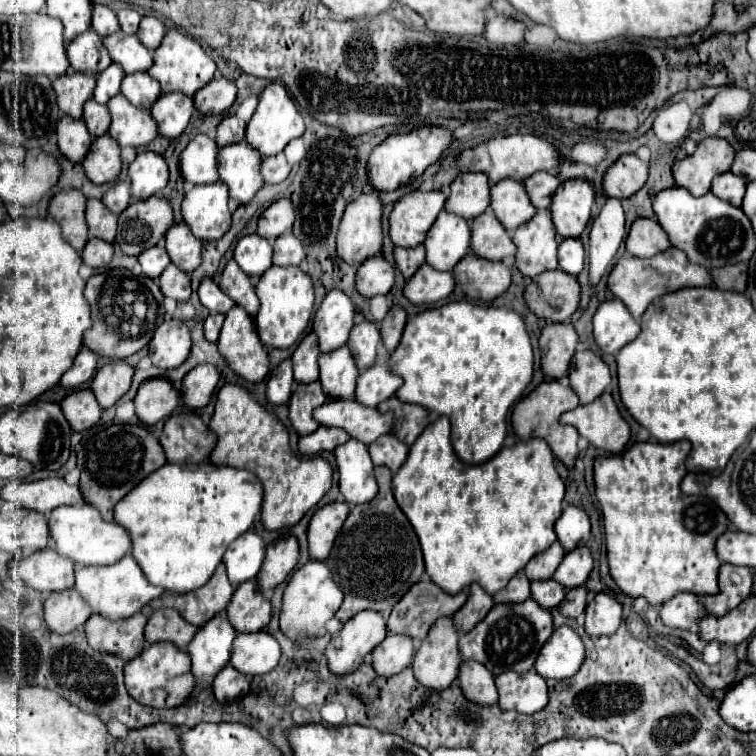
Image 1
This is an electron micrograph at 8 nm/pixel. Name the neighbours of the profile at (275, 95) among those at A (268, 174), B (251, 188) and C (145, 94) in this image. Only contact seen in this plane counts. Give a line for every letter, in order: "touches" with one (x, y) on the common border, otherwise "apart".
A: touches (272, 155)
B: touches (253, 148)
C: apart

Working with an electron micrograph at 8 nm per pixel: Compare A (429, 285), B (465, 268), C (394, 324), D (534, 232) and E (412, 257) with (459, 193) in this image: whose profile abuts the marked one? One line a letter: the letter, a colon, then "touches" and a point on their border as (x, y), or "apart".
A: apart
B: apart
C: apart
D: apart
E: apart

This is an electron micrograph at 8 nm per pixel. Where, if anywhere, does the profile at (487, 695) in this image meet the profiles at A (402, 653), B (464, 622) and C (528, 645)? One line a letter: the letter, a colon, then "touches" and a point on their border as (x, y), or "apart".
A: apart
B: apart
C: touches (480, 664)

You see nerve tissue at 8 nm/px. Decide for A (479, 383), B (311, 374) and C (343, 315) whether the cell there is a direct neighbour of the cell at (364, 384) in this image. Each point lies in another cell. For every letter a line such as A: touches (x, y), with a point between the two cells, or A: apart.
A: touches (394, 374)
B: apart
C: apart

